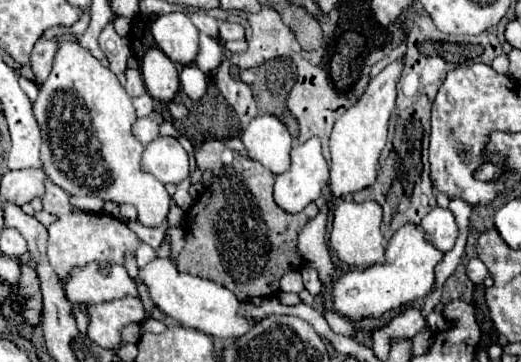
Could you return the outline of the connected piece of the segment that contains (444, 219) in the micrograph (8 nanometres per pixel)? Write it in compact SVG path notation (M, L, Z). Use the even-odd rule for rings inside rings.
M435 207L423 221L421 227L429 233L429 241L441 249L441 251L451 251L455 245L455 239L459 235L459 227L455 223L455 215L451 209L445 207Z

